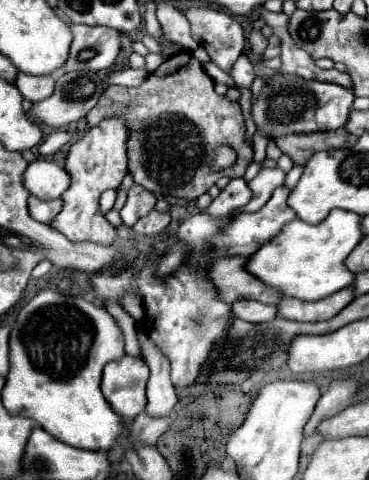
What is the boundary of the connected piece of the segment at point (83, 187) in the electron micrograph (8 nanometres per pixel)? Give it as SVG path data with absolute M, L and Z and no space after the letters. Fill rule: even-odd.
M118 117L104 119L96 127L90 127L90 131L78 139L66 157L66 169L72 177L72 183L68 191L62 195L64 207L56 215L52 223L48 223L52 229L64 233L70 241L92 241L100 245L112 245L116 239L116 229L106 221L98 207L98 199L106 189L118 189L124 175L128 173L128 155L126 155L126 139L128 139L128 127Z

